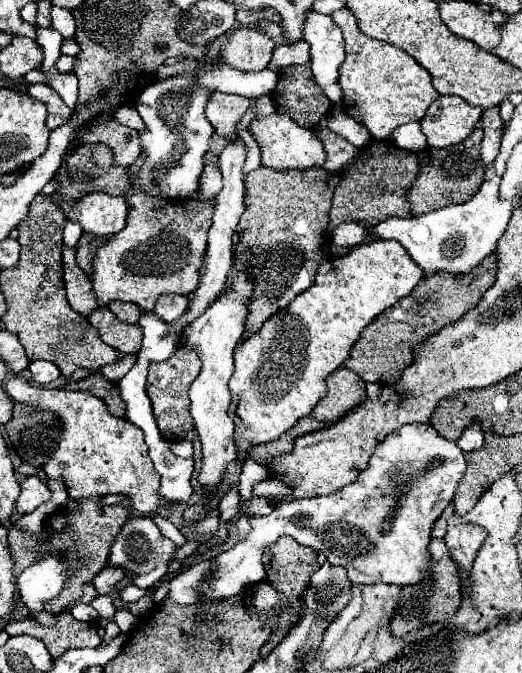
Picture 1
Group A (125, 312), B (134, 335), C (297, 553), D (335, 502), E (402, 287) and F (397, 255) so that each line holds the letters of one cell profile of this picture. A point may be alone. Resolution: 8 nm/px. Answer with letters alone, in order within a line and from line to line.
A
B
C
D
E F

